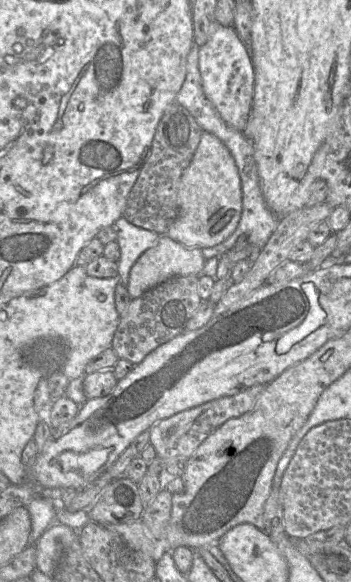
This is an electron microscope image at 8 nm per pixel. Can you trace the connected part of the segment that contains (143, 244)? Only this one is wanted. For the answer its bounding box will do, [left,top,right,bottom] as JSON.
[114,216,160,287]

